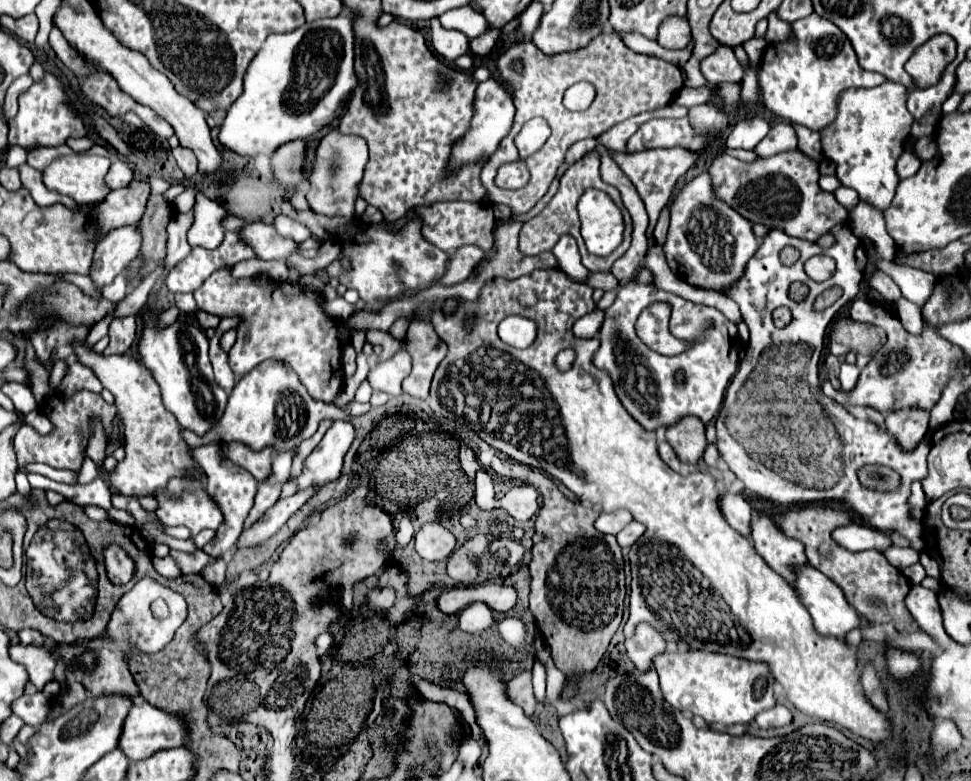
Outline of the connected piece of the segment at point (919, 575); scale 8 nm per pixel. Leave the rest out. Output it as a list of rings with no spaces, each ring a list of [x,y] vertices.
[[[916,563],[914,567],[908,567],[906,571],[902,571],[908,579],[910,579],[910,583],[912,585],[918,585],[918,583],[922,583],[922,579],[926,577],[926,571],[924,571],[924,567],[920,565],[920,563]]]

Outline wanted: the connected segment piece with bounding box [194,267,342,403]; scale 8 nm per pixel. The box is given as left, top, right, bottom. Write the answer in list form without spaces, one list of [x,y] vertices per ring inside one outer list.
[[[222,267],[214,271],[198,291],[194,291],[194,299],[200,311],[218,317],[240,317],[236,327],[238,339],[228,351],[230,367],[238,379],[266,359],[280,359],[298,373],[302,385],[314,399],[332,403],[342,389],[342,339],[338,321],[324,311],[320,291],[300,287],[294,295],[286,295],[280,287],[280,281],[260,285],[252,277],[236,279],[232,277],[230,267]]]

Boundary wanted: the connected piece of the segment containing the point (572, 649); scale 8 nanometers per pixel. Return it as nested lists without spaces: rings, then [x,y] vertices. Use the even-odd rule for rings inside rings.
[[[494,457],[490,463],[492,471],[500,477],[518,477],[520,481],[536,487],[542,495],[542,509],[536,517],[536,531],[550,535],[544,543],[532,547],[532,583],[530,583],[530,611],[536,617],[536,623],[540,627],[540,633],[544,637],[544,643],[552,651],[552,659],[560,671],[566,675],[572,675],[572,671],[592,671],[602,655],[606,653],[606,647],[616,633],[620,621],[622,621],[622,605],[624,605],[624,557],[622,549],[616,543],[616,537],[602,535],[594,529],[594,521],[598,513],[594,509],[582,509],[582,505],[576,505],[570,501],[558,485],[544,473],[524,467],[514,459],[502,459]]]

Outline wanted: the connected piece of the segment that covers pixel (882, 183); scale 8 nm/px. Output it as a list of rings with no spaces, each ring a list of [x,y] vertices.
[[[886,81],[874,89],[850,89],[842,93],[838,119],[820,131],[824,155],[834,161],[840,185],[854,189],[860,201],[878,211],[886,211],[900,183],[896,161],[904,151],[904,141],[910,137],[914,117],[906,109],[906,87]]]

